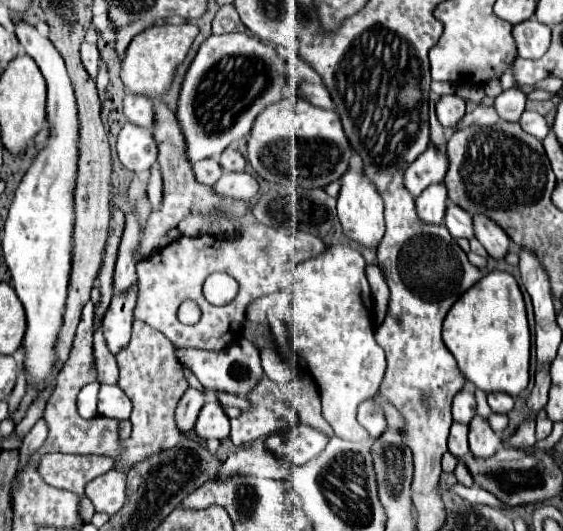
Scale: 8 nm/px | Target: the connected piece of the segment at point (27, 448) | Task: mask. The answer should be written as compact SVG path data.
M40 418L40 420L34 424L34 428L26 434L24 444L22 444L22 448L20 448L20 468L26 464L26 460L22 460L22 454L24 454L24 456L34 454L34 452L44 444L46 436L48 436L48 424L46 424L44 418Z

